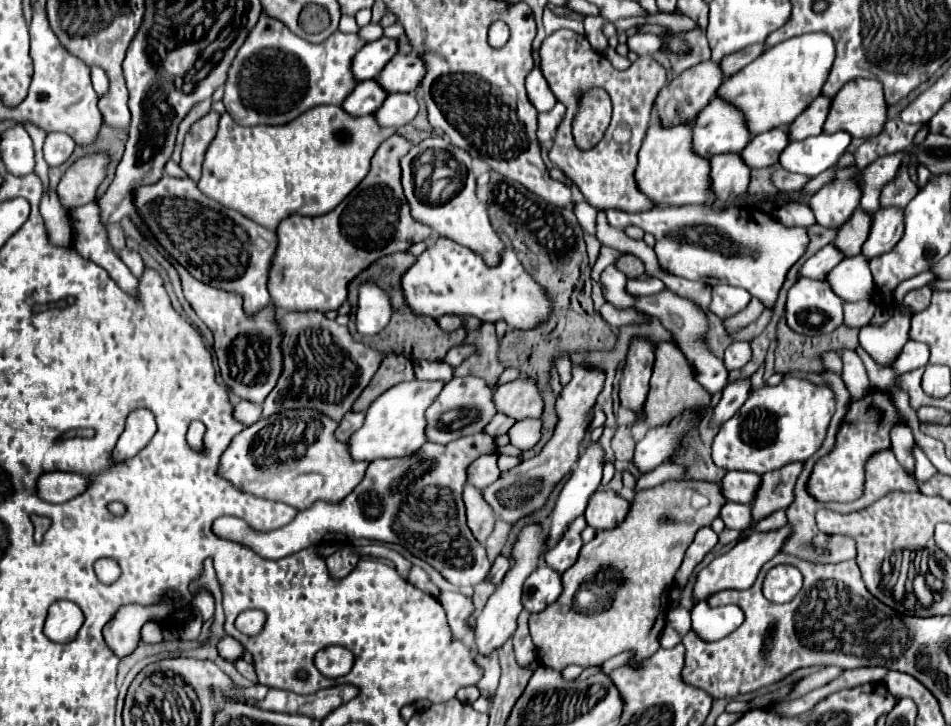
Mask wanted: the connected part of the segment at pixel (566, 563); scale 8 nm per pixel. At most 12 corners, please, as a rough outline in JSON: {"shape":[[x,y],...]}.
{"shape":[[584,515],[564,531],[544,555],[560,575],[572,567],[582,547]]}

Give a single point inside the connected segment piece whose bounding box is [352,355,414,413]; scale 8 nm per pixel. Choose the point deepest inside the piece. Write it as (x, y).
(394, 369)

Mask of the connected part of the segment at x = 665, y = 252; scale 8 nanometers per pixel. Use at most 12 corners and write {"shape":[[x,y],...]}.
{"shape":[[756,207],[608,209],[672,275],[768,309],[808,245]]}

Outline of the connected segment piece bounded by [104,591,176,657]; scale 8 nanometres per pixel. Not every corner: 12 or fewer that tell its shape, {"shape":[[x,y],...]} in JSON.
{"shape":[[172,591],[154,607],[122,605],[104,627],[118,657],[132,653],[140,627],[174,611]]}

